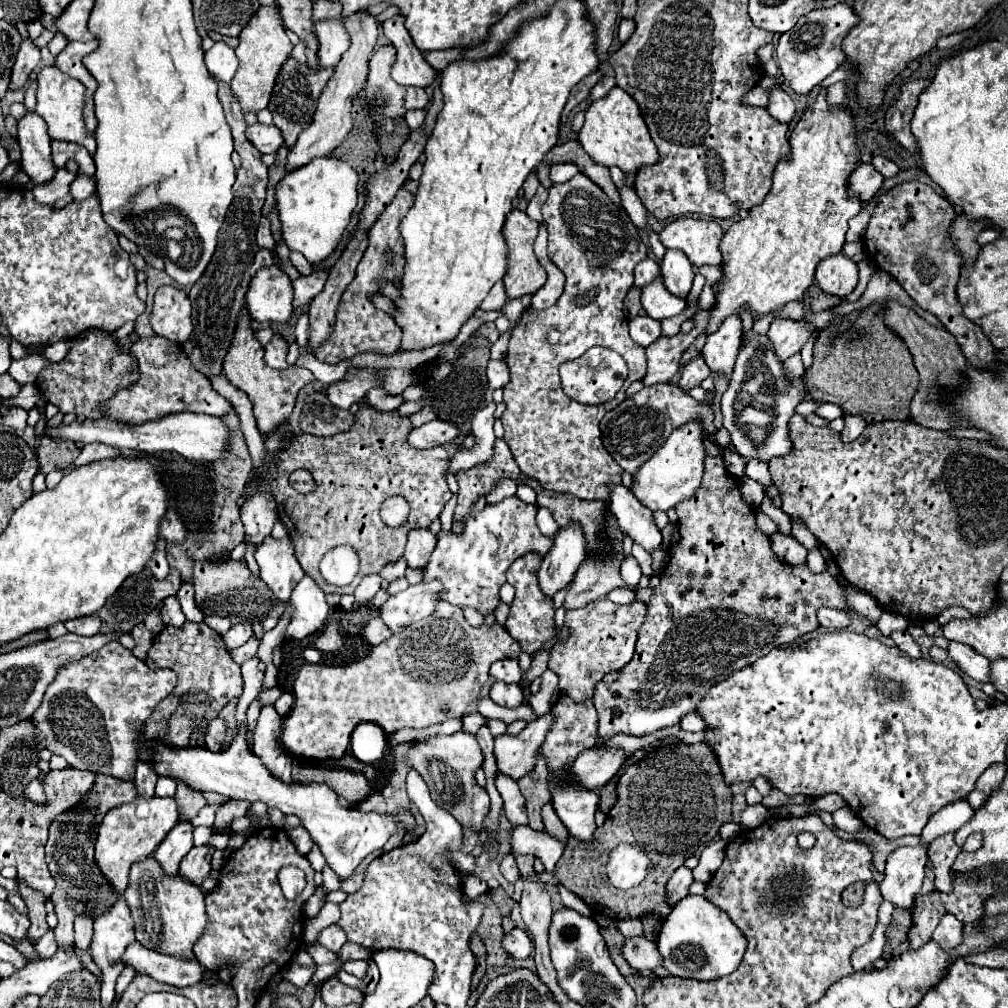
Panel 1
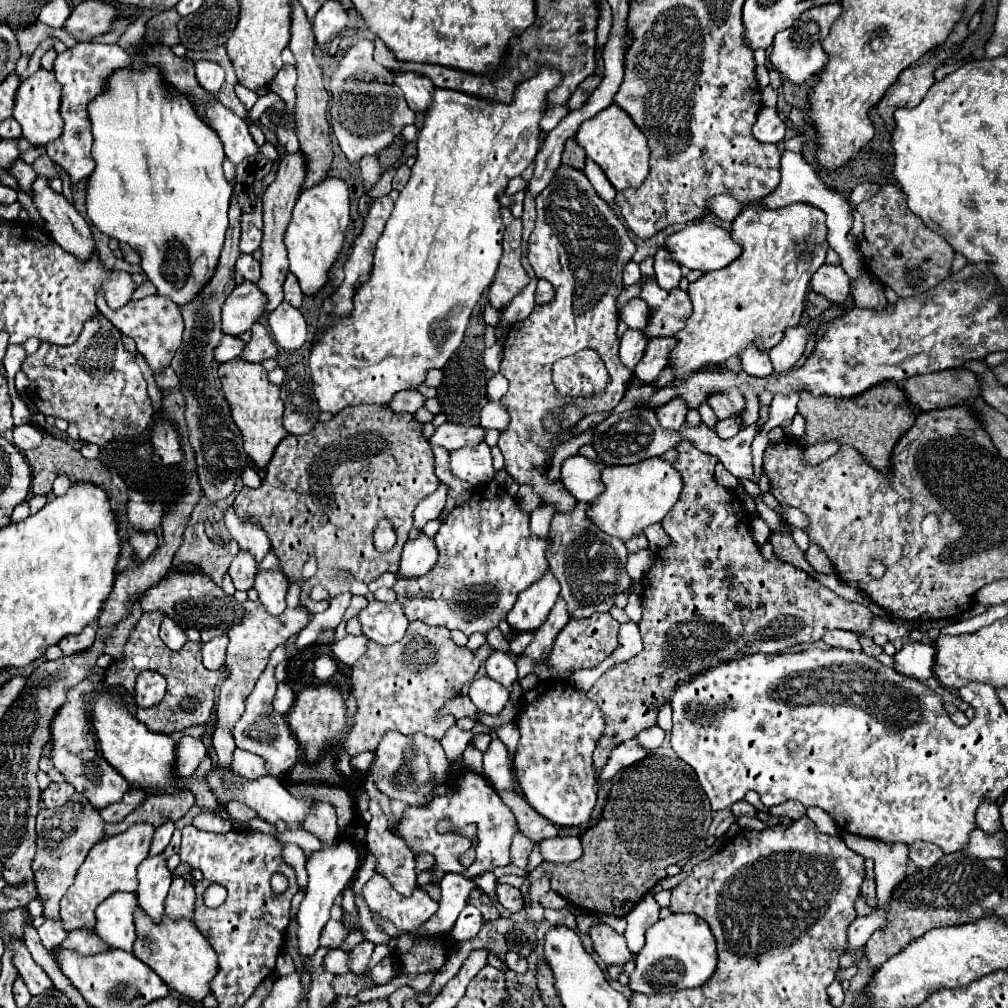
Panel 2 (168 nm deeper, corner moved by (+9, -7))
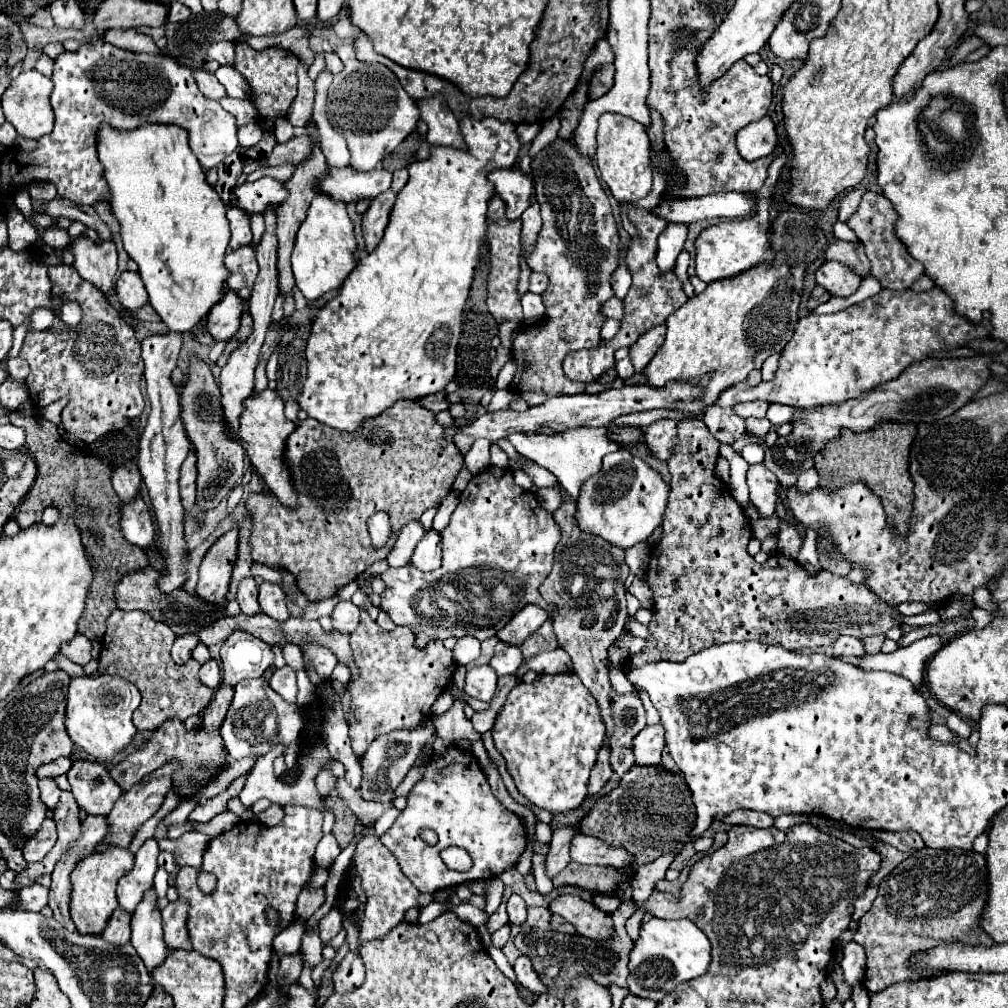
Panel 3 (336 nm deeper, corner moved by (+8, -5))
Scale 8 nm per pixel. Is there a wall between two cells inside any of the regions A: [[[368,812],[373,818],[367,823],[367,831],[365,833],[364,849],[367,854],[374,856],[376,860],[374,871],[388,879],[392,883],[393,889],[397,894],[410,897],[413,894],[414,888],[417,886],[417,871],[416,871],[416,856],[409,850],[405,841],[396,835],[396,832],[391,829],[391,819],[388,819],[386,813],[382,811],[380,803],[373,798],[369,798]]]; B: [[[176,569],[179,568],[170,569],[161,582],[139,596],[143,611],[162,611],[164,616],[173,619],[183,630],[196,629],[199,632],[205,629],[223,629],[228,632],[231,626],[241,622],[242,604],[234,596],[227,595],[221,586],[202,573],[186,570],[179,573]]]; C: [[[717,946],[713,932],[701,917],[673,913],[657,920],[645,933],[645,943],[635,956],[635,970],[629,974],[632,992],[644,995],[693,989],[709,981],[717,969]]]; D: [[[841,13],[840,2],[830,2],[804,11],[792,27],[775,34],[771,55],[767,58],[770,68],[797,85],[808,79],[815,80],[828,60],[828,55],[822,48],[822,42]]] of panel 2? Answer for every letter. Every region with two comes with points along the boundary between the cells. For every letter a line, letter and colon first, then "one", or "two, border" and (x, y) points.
A: one
B: one
C: one
D: one

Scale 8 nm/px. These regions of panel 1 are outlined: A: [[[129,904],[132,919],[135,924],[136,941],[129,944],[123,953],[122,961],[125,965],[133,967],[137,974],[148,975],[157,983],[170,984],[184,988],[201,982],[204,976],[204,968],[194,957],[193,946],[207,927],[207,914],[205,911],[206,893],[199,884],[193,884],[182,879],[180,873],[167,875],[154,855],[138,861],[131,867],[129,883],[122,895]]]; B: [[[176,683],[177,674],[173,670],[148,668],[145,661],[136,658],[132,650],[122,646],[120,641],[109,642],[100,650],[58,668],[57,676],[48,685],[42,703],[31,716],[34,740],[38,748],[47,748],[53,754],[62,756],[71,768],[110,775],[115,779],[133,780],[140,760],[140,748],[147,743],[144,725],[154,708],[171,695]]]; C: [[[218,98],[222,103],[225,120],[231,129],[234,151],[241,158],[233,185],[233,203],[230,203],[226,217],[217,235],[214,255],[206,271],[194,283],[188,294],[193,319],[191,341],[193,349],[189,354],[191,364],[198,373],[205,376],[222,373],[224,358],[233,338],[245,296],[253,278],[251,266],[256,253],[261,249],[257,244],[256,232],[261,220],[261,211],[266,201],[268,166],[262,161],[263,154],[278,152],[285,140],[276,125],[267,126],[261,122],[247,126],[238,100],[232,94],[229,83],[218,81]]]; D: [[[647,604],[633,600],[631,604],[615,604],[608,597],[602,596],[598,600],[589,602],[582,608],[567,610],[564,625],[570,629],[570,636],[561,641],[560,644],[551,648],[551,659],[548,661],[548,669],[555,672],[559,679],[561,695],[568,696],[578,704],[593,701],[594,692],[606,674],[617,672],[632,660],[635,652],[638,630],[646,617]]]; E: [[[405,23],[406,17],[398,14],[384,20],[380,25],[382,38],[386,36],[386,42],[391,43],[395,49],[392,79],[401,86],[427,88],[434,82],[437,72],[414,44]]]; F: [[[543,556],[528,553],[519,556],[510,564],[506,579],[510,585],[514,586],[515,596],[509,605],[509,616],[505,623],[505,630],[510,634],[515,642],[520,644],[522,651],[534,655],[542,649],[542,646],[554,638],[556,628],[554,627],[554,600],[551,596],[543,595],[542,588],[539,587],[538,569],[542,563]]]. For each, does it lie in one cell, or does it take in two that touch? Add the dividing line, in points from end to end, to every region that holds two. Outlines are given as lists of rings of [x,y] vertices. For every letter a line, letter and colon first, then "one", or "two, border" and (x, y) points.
A: two, border (136, 941), (146, 947), (162, 951), (165, 954), (193, 958)
B: one
C: two, border (247, 126), (244, 132), (245, 137), (262, 154)
D: one
E: one
F: one

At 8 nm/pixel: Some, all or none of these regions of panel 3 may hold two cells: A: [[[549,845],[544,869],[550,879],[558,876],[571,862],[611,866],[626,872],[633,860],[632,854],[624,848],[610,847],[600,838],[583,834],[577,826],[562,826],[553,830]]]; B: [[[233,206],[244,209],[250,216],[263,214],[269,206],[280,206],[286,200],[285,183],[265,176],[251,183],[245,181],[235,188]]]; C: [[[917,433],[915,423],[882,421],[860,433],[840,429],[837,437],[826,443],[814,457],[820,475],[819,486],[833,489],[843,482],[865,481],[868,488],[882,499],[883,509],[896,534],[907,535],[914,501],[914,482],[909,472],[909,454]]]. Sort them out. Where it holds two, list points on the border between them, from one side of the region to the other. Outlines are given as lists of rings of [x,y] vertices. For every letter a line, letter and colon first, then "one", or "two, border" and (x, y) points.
A: two, border (579, 831), (570, 838), (568, 853), (571, 861)
B: one
C: one

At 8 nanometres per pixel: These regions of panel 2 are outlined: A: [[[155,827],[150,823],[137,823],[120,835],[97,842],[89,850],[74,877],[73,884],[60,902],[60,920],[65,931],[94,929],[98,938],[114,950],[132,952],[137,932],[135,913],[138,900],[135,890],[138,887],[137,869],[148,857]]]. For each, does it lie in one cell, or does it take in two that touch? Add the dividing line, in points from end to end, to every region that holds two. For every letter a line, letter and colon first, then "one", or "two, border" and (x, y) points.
A: two, border (133, 892), (116, 890), (110, 894), (95, 910), (94, 928)

